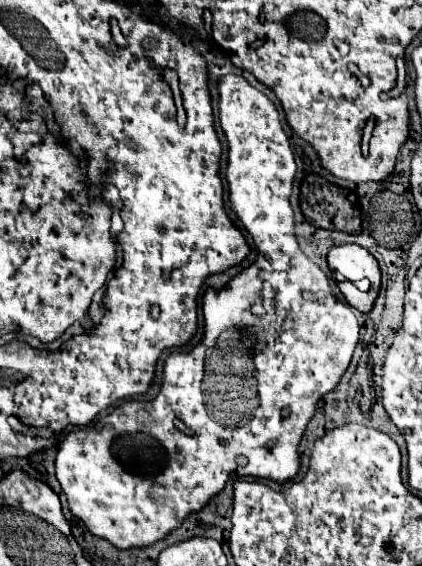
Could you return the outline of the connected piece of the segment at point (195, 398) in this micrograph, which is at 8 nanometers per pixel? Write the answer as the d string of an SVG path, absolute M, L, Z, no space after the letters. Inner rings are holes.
M227 74L221 77L218 90L219 122L229 144L225 172L229 202L231 210L255 240L257 260L241 274L233 276L225 288L207 288L203 296L203 340L193 350L169 354L163 366L161 390L153 400L123 402L113 414L99 420L99 430L87 426L69 432L55 458L55 474L71 512L87 524L91 534L109 540L117 548L149 546L161 540L175 530L183 518L201 510L207 500L225 486L231 472L259 478L293 478L299 470L297 446L315 412L315 404L337 386L359 342L359 322L353 308L337 302L325 272L317 268L309 256L303 256L297 244L295 212L289 202L295 158L287 134L283 132L277 106L243 76ZM145 434L157 438L163 452L149 448L149 444L141 440ZM165 450L167 466L161 474L153 476L153 472L165 464Z

